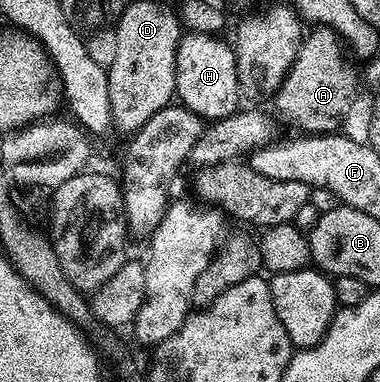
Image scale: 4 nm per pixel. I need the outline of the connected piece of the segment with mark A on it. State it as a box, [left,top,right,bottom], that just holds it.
[272,26,354,133]

